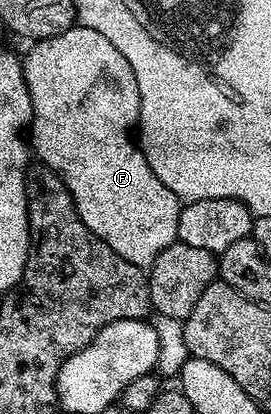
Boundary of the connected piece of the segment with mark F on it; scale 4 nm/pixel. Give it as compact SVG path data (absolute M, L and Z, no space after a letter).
M79 23L74 24L64 34L54 35L53 38L42 38L31 47L33 49L28 54L23 54L22 64L24 66L24 78L28 84L30 99L32 100L30 149L35 160L37 157L40 160L37 162L43 168L52 170L53 173L57 173L64 180L64 186L68 188L74 199L74 207L78 211L82 223L86 223L86 227L94 236L102 239L102 243L106 243L118 255L122 255L122 259L141 267L151 266L160 252L165 251L171 244L177 242L178 215L182 208L182 201L181 198L174 195L174 191L170 191L170 187L166 187L166 183L162 183L162 179L158 179L158 175L152 173L152 168L144 158L143 149L134 140L134 130L137 128L140 119L140 92L132 64L126 59L126 55L122 55L122 51L118 51L118 47L114 47L114 43L110 43L110 39L106 39L106 35L98 35L98 31Z

